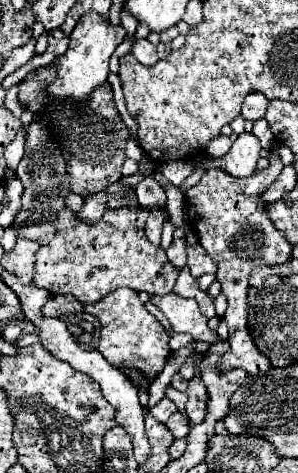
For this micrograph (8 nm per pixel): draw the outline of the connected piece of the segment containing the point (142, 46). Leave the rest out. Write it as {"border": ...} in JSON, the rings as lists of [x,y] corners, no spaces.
{"border":[[[147,39],[137,41],[137,43],[133,45],[131,53],[133,53],[133,57],[135,57],[139,63],[143,63],[143,65],[147,65],[147,67],[151,67],[151,65],[155,65],[155,63],[159,61],[155,47],[153,47]]]}

